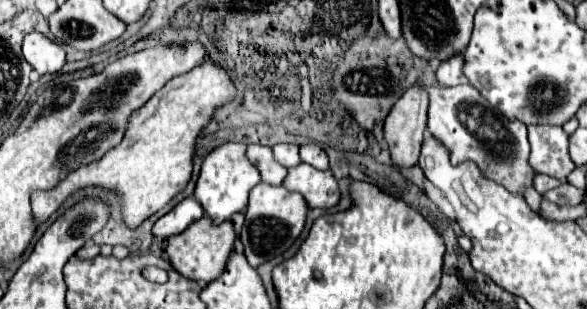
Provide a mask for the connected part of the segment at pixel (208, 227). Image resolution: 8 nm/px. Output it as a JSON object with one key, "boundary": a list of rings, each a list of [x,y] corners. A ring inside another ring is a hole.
{"boundary":[[[204,216],[202,220],[196,220],[194,224],[190,224],[190,228],[186,228],[186,232],[168,238],[166,254],[172,262],[172,266],[182,276],[202,282],[202,284],[208,284],[210,280],[216,280],[226,270],[234,240],[236,240],[236,232],[234,232],[234,224],[230,220],[226,220],[222,224],[214,224],[210,218]]]}

